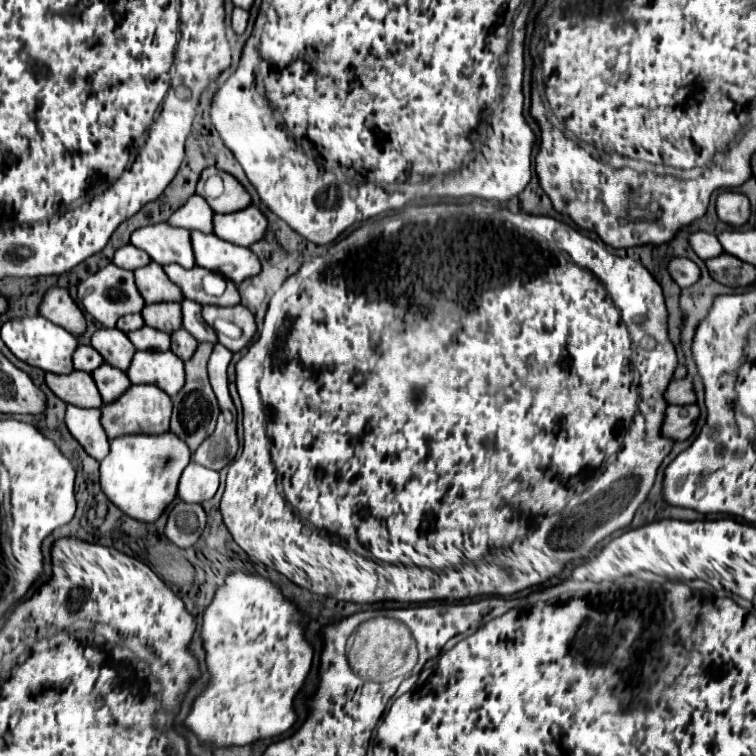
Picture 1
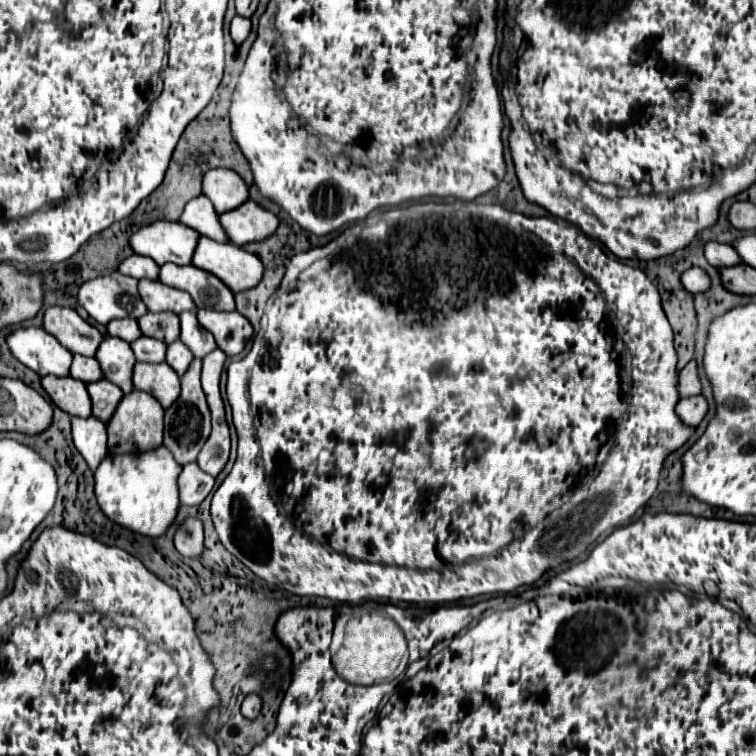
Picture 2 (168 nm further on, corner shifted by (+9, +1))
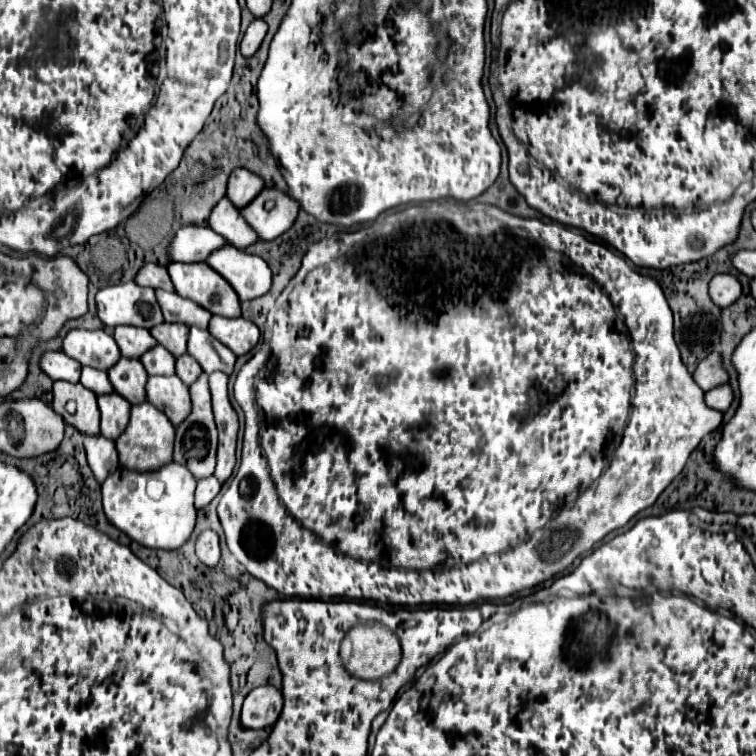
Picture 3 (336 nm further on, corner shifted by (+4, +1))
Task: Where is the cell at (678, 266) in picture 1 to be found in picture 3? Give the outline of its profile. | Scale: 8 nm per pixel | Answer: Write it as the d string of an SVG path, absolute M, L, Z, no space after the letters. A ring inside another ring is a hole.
M714 275L710 281L710 297L718 307L736 303L742 295L742 285L734 275Z

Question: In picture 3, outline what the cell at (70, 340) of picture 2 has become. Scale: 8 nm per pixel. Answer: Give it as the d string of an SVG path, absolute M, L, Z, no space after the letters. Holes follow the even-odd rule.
M72 329L64 339L64 353L76 359L84 367L96 367L100 371L112 369L120 359L120 349L114 337L106 331Z

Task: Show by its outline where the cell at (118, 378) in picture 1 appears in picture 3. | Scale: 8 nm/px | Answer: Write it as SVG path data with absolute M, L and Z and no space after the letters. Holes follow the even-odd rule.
M112 393L112 395L100 395L98 397L98 407L100 407L100 413L102 413L100 433L104 437L116 441L118 435L128 425L130 403L124 397L120 397L118 393Z

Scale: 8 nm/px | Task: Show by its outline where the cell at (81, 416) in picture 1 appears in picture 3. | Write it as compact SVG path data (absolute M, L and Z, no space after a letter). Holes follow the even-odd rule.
M98 435L98 437L84 437L84 449L88 455L88 465L98 483L102 483L118 465L118 453L114 441Z

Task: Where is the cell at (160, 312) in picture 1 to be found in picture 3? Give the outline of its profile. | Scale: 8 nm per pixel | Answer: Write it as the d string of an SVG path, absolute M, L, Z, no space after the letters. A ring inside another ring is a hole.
M162 323L160 327L154 327L150 333L158 341L158 345L166 347L174 357L186 353L188 327L184 327L182 323Z

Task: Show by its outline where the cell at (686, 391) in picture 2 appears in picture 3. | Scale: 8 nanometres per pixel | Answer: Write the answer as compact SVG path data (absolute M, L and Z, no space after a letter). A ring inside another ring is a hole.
M714 351L712 355L708 355L696 369L694 373L694 381L704 389L704 391L710 391L712 387L720 385L720 383L726 383L728 381L728 373L722 365L722 353L720 351Z

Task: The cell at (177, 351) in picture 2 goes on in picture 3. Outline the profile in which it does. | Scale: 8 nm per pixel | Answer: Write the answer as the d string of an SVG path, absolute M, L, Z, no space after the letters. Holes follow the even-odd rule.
M188 353L176 359L176 375L184 381L184 385L190 387L200 377L200 373L202 373L202 367Z

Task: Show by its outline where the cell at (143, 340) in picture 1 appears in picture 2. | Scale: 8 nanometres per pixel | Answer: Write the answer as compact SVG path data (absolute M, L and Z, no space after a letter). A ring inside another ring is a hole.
M141 335L139 339L135 339L131 343L131 349L137 357L137 361L145 361L145 363L161 363L165 361L165 343L147 335Z

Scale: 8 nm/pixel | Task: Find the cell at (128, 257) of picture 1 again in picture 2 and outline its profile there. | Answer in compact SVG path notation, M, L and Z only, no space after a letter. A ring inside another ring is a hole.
M129 255L125 257L121 263L119 263L119 271L123 275L129 275L129 277L135 277L135 279L157 279L159 275L159 265L155 265L153 259L149 257L143 257L143 255Z

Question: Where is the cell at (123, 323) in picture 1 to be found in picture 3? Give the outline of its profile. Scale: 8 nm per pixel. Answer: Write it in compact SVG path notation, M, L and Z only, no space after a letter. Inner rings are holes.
M116 327L114 339L122 355L128 359L140 359L156 345L156 339L150 335L150 331L142 327Z

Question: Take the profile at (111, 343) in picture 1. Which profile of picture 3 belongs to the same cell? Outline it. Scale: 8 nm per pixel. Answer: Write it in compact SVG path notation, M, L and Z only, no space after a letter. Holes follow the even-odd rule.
M120 357L120 363L108 371L110 383L114 385L114 391L122 395L130 405L138 405L146 401L146 381L148 373L144 371L144 365L138 359L124 359Z

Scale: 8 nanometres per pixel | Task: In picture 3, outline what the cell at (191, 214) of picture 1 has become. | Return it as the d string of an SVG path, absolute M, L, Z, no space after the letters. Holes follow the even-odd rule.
M226 197L220 199L220 203L212 209L208 225L238 249L246 249L248 245L258 241L258 233L242 217L242 211Z

